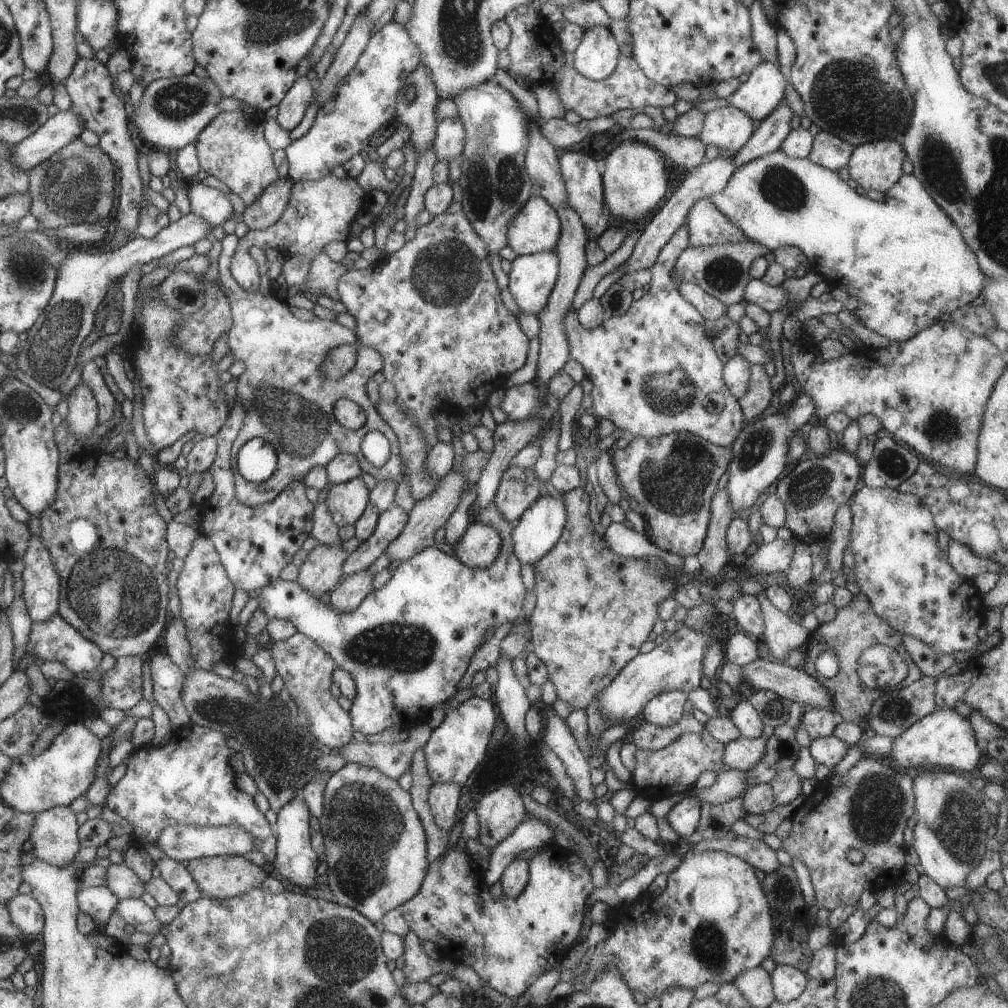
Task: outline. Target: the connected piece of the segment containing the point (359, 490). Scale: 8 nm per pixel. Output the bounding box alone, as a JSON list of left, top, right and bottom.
[324,477,369,528]

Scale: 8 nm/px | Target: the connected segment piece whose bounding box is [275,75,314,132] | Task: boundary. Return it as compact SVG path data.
M305 75L297 78L277 106L277 126L287 132L293 130L301 122L303 113L312 100L313 91Z

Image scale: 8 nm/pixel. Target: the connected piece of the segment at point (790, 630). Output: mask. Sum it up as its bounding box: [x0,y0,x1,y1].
[755,591,809,663]

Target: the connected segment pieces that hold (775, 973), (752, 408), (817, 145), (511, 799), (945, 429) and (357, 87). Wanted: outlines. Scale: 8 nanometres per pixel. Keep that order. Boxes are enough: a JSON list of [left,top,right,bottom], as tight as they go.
[[769,965,805,1002],[737,364,773,420],[806,131,854,173],[474,788,526,851],[802,321,1005,475],[284,20,419,182]]

